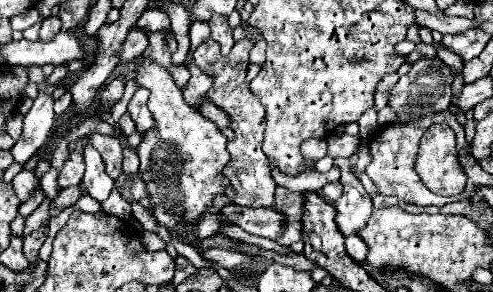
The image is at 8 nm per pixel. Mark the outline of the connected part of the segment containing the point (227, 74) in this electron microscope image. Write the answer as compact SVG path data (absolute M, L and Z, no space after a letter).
M207 38L203 44L199 44L193 52L195 64L199 70L213 78L213 86L207 90L207 100L227 112L231 118L231 130L235 132L235 138L227 144L227 150L231 154L229 162L223 168L223 176L229 180L227 196L233 204L247 206L247 208L267 208L275 200L275 180L271 178L269 160L261 150L263 132L265 132L265 108L261 102L251 94L249 84L245 84L245 72L249 66L249 52L253 44L249 40L241 40L235 44L235 48L223 56L219 52L219 44L215 40Z

